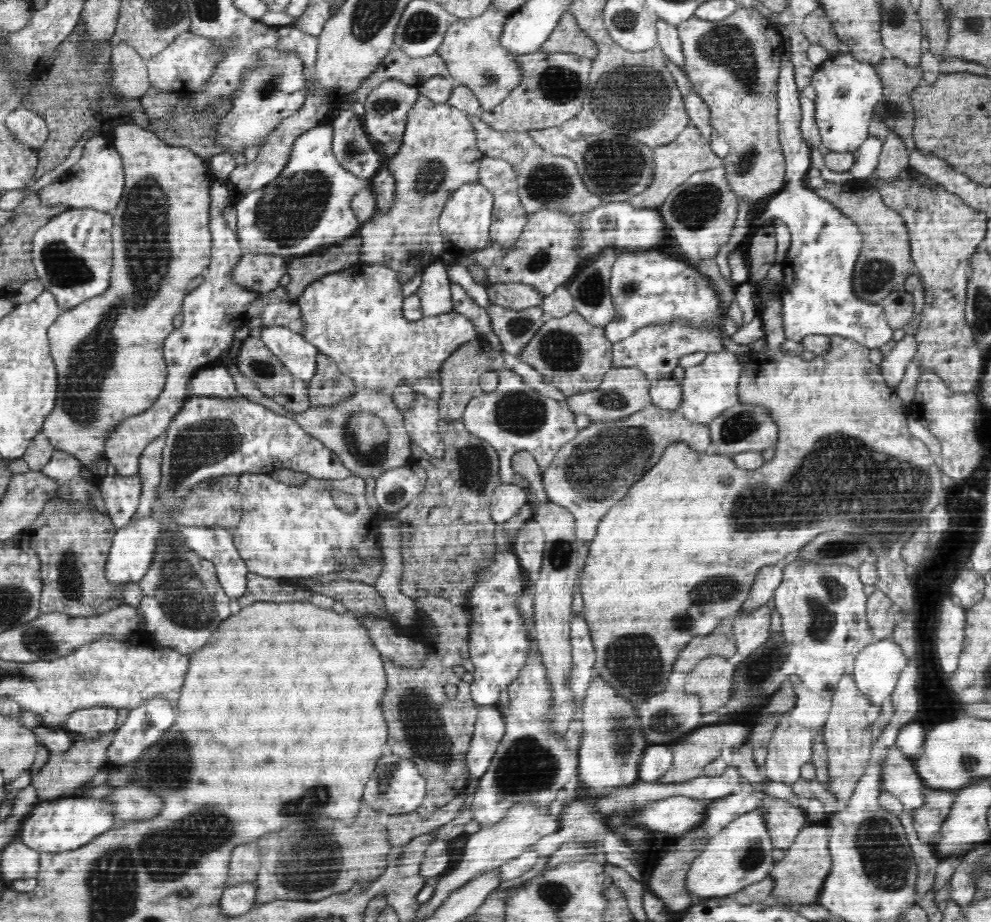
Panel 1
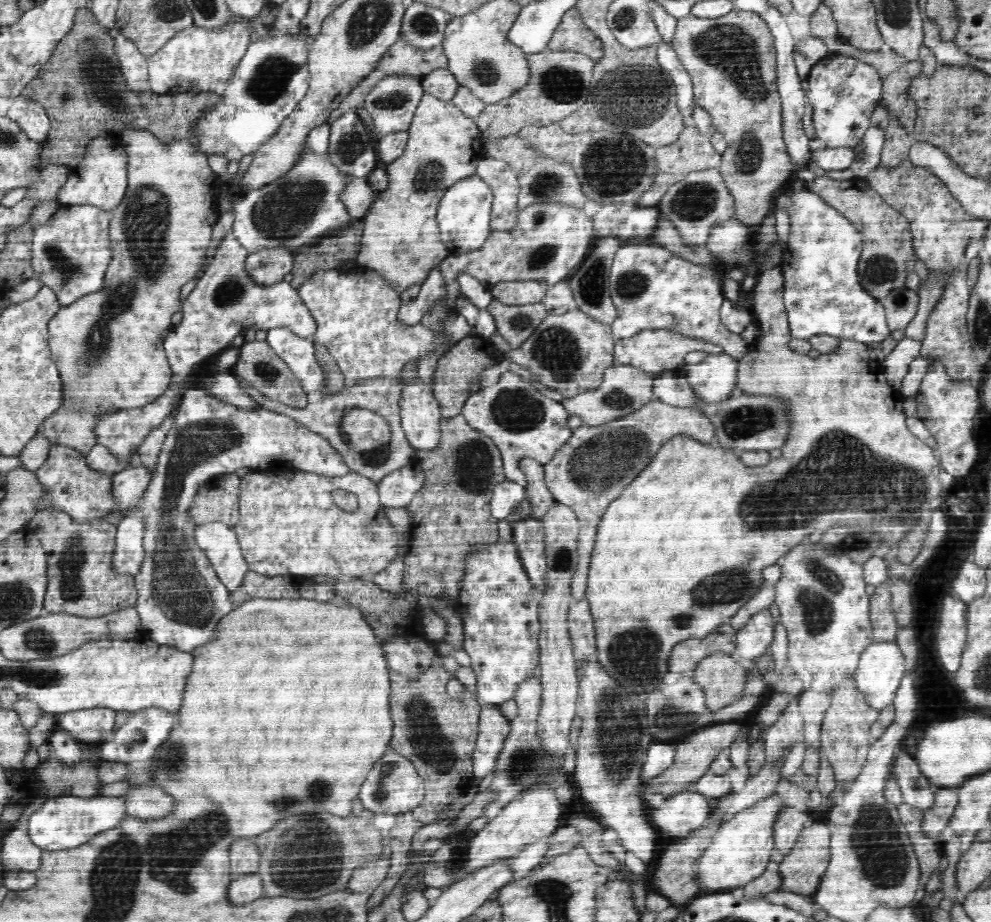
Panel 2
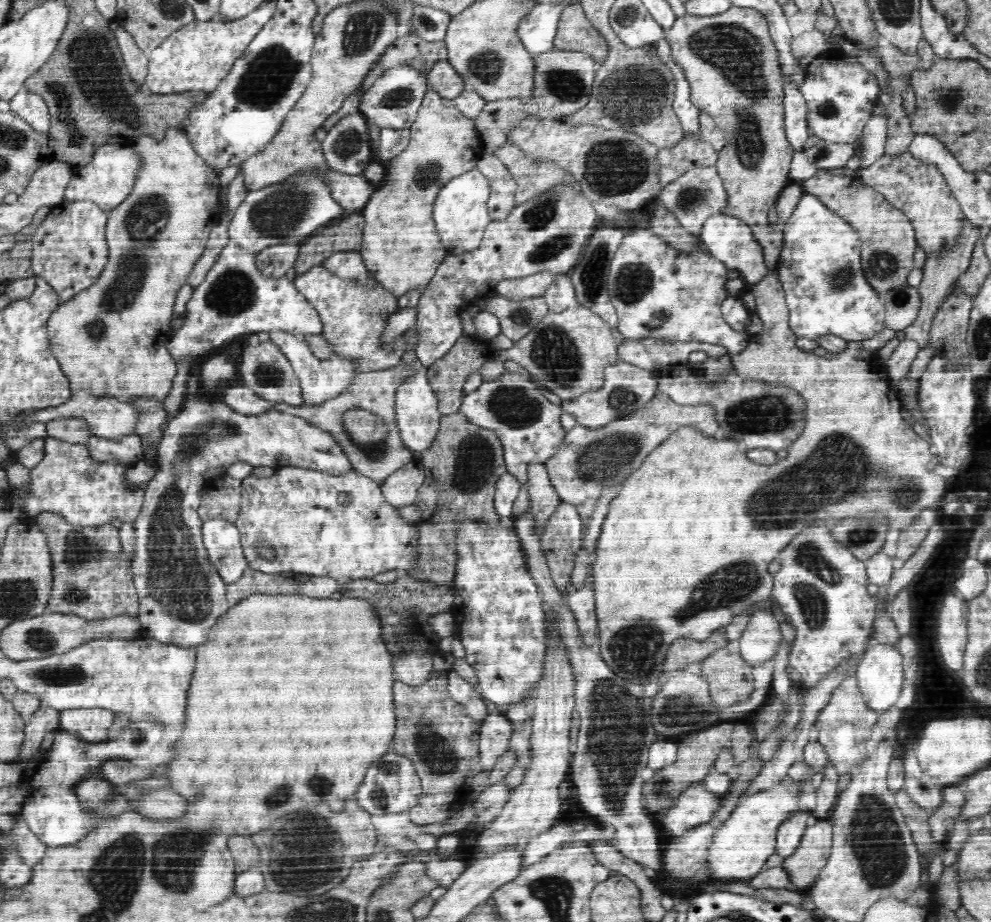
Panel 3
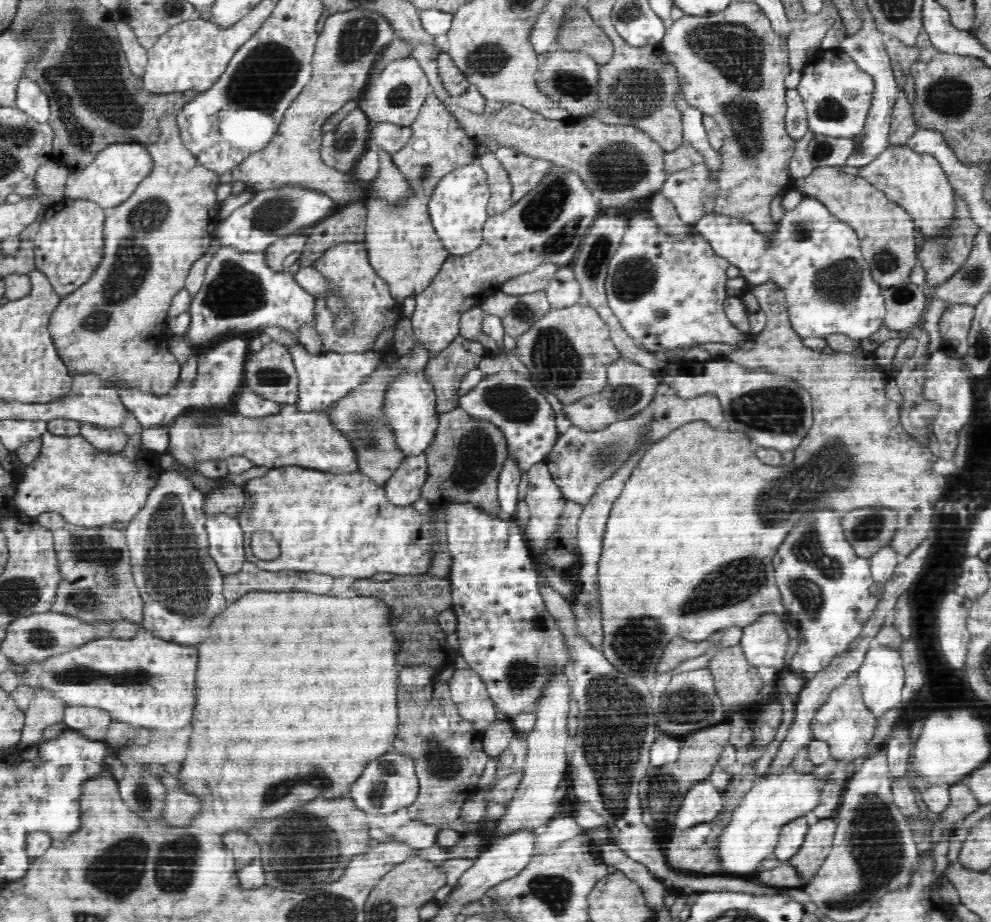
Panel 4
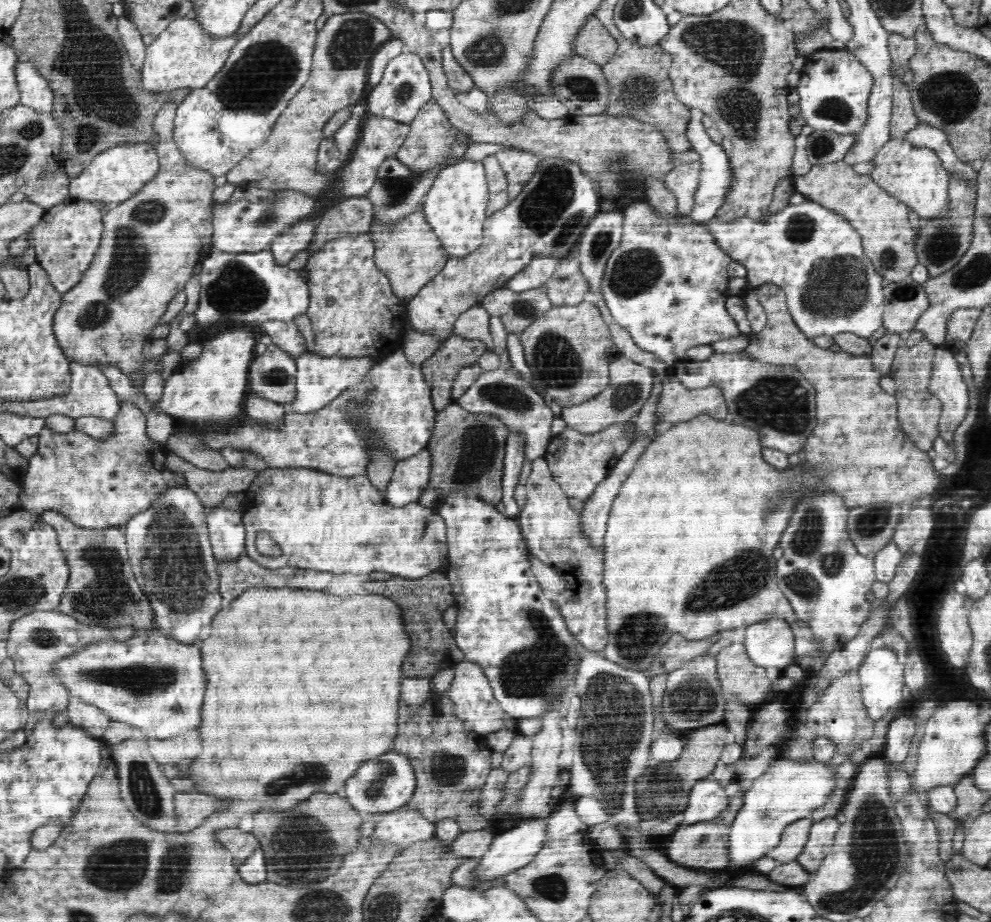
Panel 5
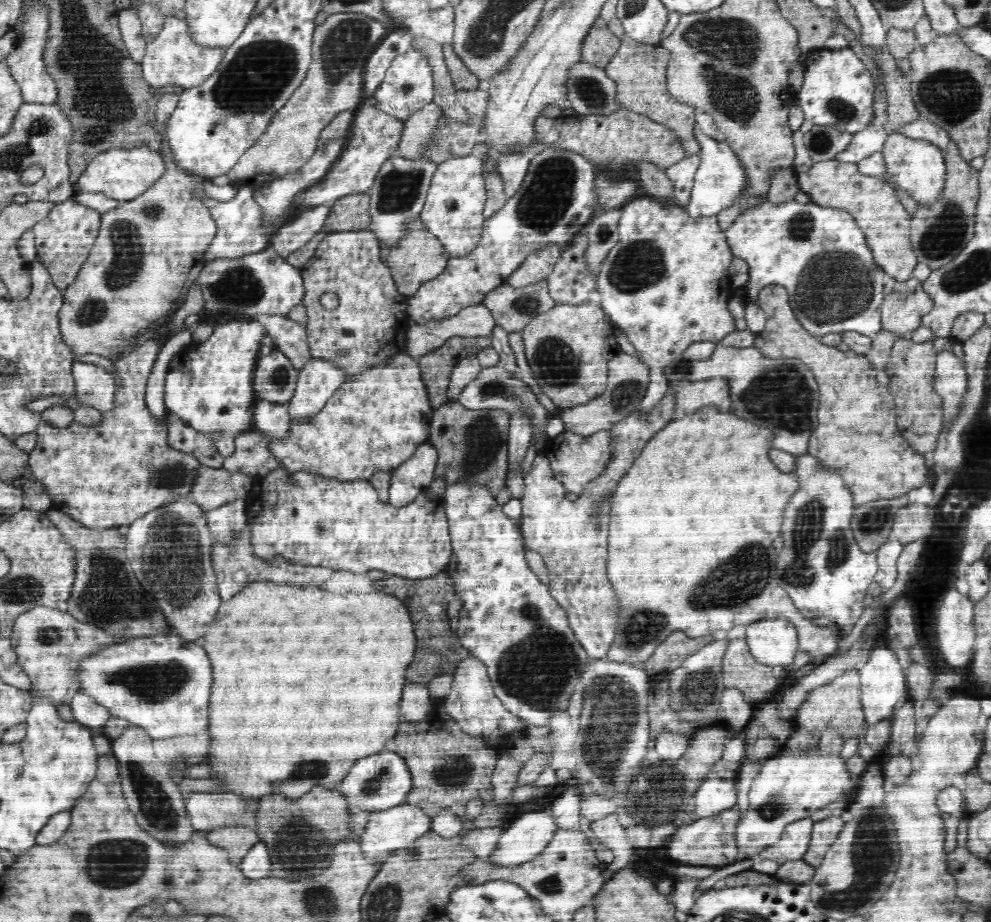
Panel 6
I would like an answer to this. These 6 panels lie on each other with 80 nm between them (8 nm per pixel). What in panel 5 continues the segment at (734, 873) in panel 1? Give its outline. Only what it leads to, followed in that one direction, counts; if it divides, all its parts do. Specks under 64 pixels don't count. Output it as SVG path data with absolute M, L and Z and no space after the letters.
M776 758L764 774L752 781L743 796L742 808L736 813L728 836L728 868L742 868L744 872L752 870L756 860L767 857L768 852L778 846L783 831L792 822L811 818L812 811L820 808L833 790L834 770L824 762Z

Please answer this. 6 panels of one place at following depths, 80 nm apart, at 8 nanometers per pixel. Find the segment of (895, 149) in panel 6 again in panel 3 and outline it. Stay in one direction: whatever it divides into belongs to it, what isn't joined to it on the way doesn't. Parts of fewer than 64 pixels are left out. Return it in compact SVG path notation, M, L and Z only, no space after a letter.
M909 151L902 154L882 155L872 166L858 169L856 176L866 185L880 192L892 205L901 210L913 224L917 245L927 256L942 250L952 250L962 232L965 214L960 203L953 197L945 178L933 162L914 158Z

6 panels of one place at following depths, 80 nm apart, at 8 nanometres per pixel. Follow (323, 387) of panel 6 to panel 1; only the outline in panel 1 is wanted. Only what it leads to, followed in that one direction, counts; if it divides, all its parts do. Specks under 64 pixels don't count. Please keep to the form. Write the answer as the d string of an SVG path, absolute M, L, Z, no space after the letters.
M285 326L261 327L261 340L295 378L310 386L314 374L317 374L317 357L320 354L313 344Z

